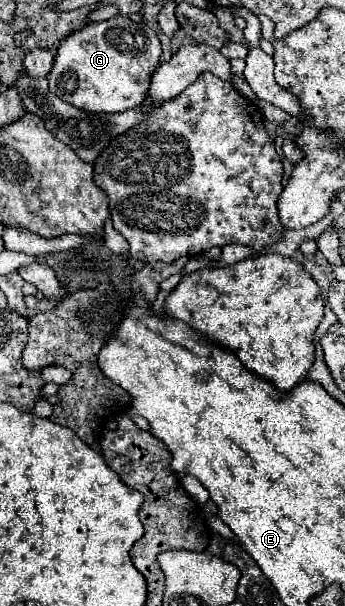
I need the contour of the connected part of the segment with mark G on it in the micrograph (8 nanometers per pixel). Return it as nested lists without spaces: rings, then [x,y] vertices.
[[[114,16],[104,22],[92,22],[80,30],[74,30],[58,42],[54,68],[48,74],[50,92],[86,112],[126,112],[130,108],[136,108],[144,100],[150,88],[152,74],[160,66],[160,56],[160,40],[156,32],[144,22],[132,22],[126,16]]]

